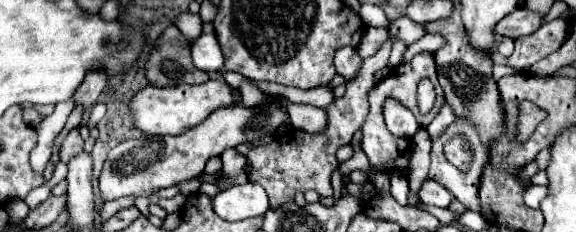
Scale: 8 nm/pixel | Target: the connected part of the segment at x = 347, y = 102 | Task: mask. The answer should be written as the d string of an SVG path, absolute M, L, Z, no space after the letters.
M398 17L398 19L390 21L388 39L382 43L382 47L372 57L362 59L362 65L356 71L356 77L346 83L344 97L336 99L326 109L328 129L324 133L310 135L310 133L304 133L304 131L292 129L292 131L280 135L282 139L274 139L272 143L260 143L260 145L256 145L248 151L248 155L246 155L246 159L248 159L248 179L266 189L268 199L270 199L270 209L278 209L280 205L294 201L296 193L304 193L308 189L314 189L320 197L334 197L334 189L332 189L332 181L330 181L334 169L338 167L338 159L336 159L334 153L340 145L350 143L354 133L362 127L362 121L368 113L366 93L374 87L374 73L386 67L394 39L400 39L406 45L410 45L410 43L422 39L424 33L426 33L424 25L414 23L408 17Z

